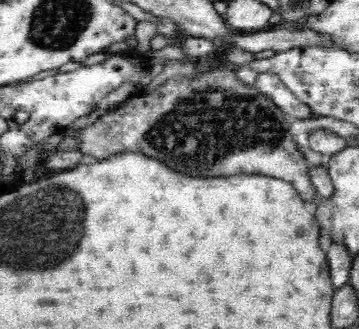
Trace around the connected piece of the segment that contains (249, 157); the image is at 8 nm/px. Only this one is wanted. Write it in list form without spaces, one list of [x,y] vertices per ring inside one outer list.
[[[225,67],[199,75],[199,77],[173,77],[165,85],[155,91],[143,91],[137,97],[127,99],[121,107],[111,113],[105,113],[81,131],[65,129],[63,137],[73,137],[79,143],[81,153],[93,155],[99,161],[119,155],[119,153],[145,153],[153,159],[165,161],[171,169],[181,173],[189,173],[195,177],[225,177],[237,173],[251,173],[259,177],[273,177],[287,181],[307,203],[317,203],[315,187],[309,177],[309,163],[305,155],[297,149],[297,141],[289,133],[289,121],[283,117],[283,111],[275,107],[275,103],[261,93],[255,85],[245,85],[237,79],[235,71],[227,71]]]

